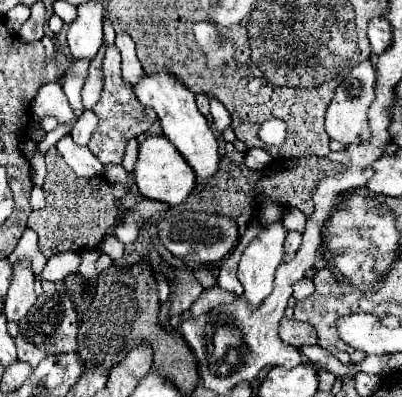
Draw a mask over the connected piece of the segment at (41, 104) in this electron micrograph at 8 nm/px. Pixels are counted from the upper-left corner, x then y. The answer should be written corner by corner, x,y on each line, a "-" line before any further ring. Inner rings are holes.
60,83
42,85
36,99
32,101
32,109
36,109
38,119
54,117
62,125
72,125
72,121
74,121
74,113
68,105
68,99
66,99

